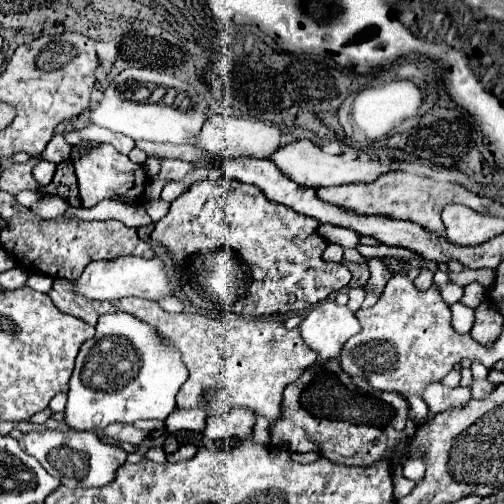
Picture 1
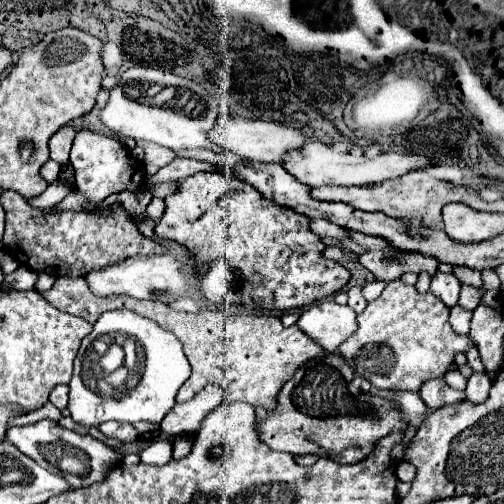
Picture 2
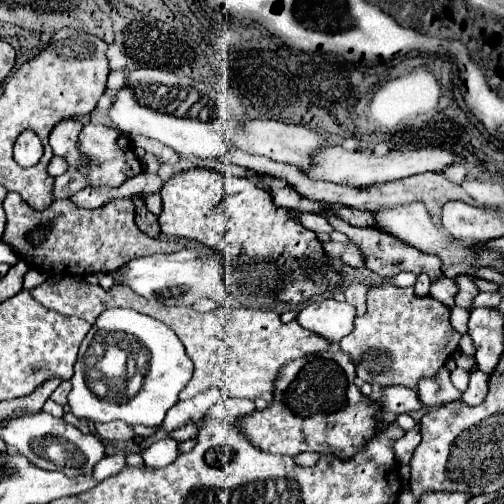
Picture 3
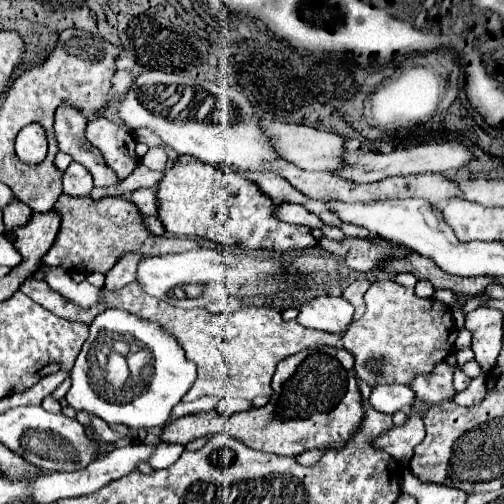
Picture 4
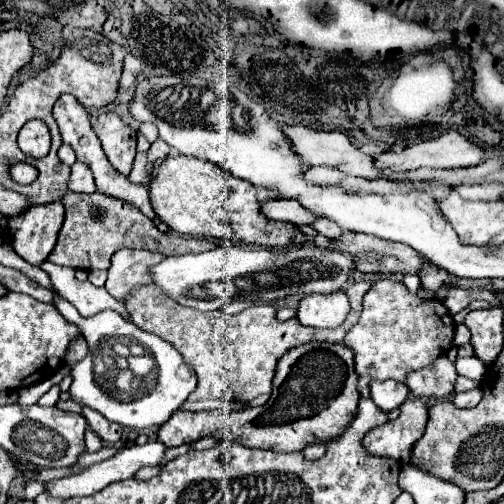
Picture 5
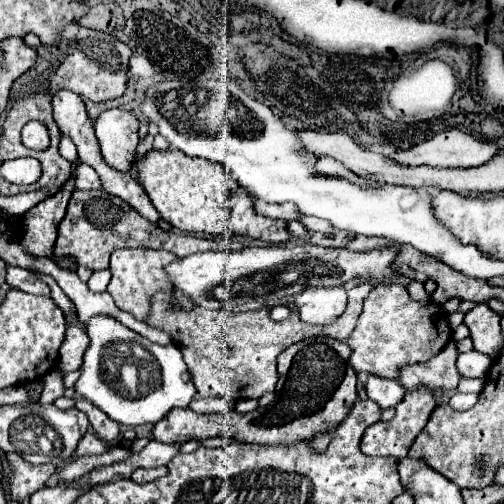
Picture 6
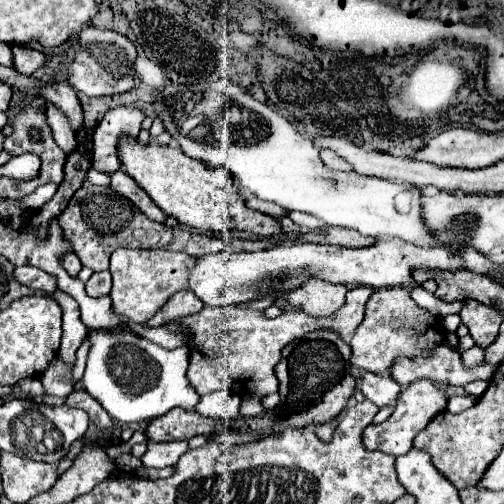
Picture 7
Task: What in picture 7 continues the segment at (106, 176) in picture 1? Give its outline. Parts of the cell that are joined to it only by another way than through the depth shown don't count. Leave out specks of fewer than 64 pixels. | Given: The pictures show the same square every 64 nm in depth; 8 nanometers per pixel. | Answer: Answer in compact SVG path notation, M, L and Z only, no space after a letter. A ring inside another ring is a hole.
M116 106L108 110L104 122L98 122L98 128L92 136L92 168L106 174L120 170L120 162L116 158L118 136L138 136L142 120L144 112L132 106Z

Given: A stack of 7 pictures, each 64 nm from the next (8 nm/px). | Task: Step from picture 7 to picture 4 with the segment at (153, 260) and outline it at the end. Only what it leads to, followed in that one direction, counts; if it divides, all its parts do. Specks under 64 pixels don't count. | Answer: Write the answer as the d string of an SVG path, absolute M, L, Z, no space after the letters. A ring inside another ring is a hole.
M126 252L124 256L118 258L118 262L106 272L106 290L114 292L114 290L120 290L124 288L126 284L134 282L136 280L136 270L138 270L138 264L140 260L144 260L146 256L142 254L136 254L136 252Z

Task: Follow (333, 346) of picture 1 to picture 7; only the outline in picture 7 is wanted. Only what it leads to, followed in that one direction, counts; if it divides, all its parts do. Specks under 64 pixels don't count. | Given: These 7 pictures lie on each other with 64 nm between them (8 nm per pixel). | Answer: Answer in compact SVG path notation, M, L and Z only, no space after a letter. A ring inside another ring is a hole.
M310 278L302 286L286 292L286 300L294 306L304 310L310 316L322 318L334 314L342 304L344 304L344 294L346 294L344 284L328 284L326 280Z

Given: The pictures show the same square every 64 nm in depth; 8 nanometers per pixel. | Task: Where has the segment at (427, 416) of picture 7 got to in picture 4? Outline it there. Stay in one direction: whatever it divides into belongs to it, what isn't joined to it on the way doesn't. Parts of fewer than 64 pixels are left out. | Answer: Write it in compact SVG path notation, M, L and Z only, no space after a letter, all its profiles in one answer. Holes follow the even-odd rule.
M412 406L406 424L394 426L394 428L382 432L378 438L372 440L372 446L376 450L388 452L396 462L408 464L414 454L414 448L424 440L424 434L426 432L424 432L422 414Z

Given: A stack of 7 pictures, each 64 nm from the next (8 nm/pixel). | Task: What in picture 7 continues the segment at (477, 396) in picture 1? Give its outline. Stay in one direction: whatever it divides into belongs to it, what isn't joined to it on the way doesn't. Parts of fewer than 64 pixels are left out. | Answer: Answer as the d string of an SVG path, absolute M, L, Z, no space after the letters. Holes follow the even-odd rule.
M452 396L448 400L448 412L450 414L460 414L464 410L468 410L476 400L472 396Z

